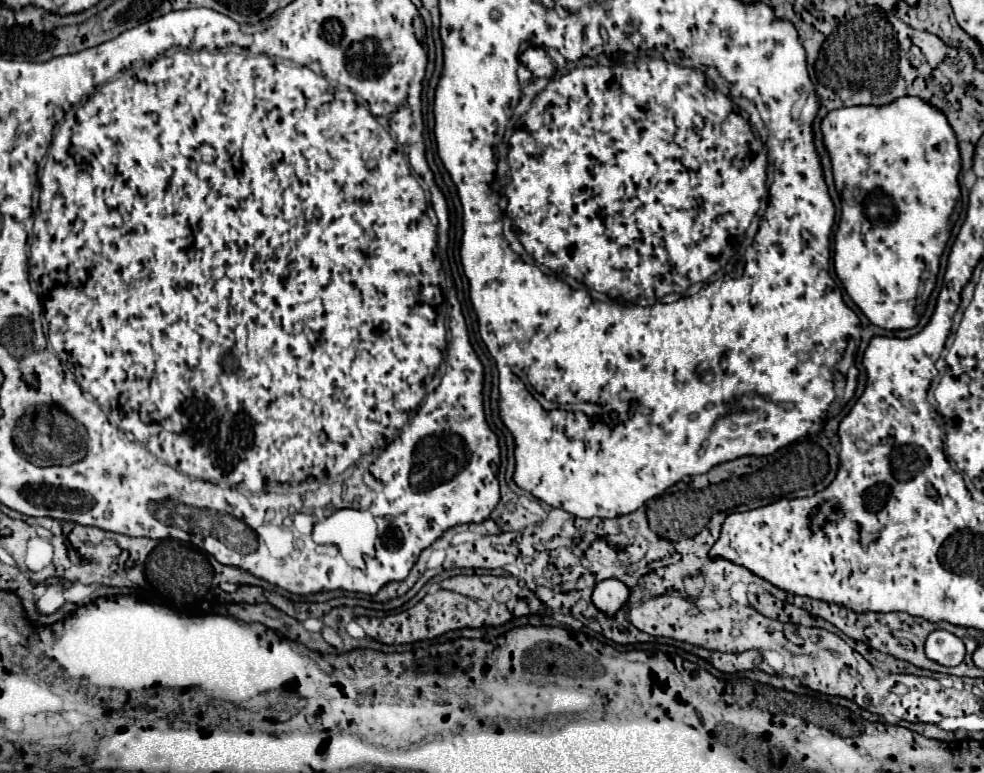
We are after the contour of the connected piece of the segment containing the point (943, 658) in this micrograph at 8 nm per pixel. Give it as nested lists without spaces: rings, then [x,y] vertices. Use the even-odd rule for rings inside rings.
[[[942,629],[932,631],[926,639],[926,657],[940,665],[956,667],[962,663],[964,655],[966,655],[964,643],[948,631],[942,631]]]

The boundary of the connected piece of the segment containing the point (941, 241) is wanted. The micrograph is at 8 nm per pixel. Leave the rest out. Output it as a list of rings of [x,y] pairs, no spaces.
[[[900,97],[882,107],[834,109],[822,119],[820,129],[842,203],[842,223],[834,237],[836,275],[874,325],[888,331],[910,329],[926,309],[940,257],[960,215],[960,153],[954,131],[938,109],[918,97]]]

